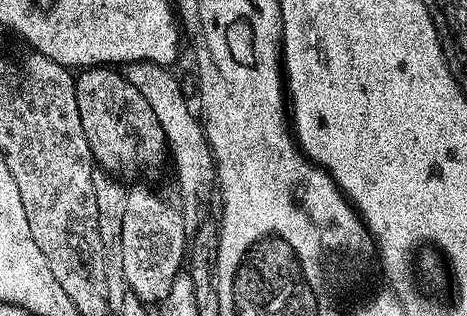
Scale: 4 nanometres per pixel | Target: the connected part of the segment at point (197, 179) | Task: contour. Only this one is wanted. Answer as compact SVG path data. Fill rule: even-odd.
M140 61L125 67L124 73L128 81L142 94L146 102L150 102L151 110L162 126L165 140L168 142L169 153L174 160L176 178L180 188L181 212L184 218L184 229L193 234L206 217L204 204L211 198L213 201L216 192L215 160L208 144L208 137L204 134L203 123L197 118L184 96L184 92L165 65Z

